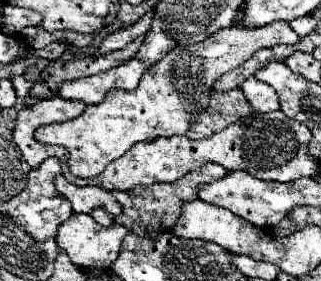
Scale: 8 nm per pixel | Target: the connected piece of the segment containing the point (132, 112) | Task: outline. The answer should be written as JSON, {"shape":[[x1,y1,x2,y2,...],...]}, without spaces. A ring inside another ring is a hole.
{"shape":[[284,20,254,30,234,26,224,28,204,42,174,48,174,52,166,54,146,70,136,90,128,92,116,88,108,92,100,104,86,106,78,118,38,128,36,140,64,146,70,152,70,170,74,176,98,176,108,162,122,156,136,142,152,140,156,136,186,134,194,118,200,116,202,108,210,102,216,78,244,64,256,50,272,48,276,44,296,44,298,40,298,34]]}

